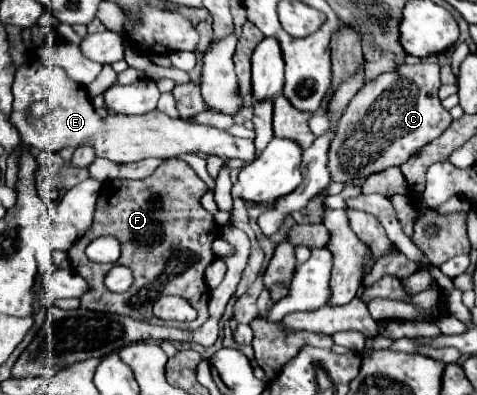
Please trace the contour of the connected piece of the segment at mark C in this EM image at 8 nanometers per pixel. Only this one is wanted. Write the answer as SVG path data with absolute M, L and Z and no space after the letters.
M416 63L416 65L402 65L398 71L382 73L368 85L364 85L348 103L344 115L338 121L338 133L334 133L328 149L328 171L332 181L342 185L352 185L354 179L368 177L372 173L386 171L388 167L400 167L408 161L408 157L444 133L450 123L452 115L442 107L438 99L440 89L440 67L436 63Z

